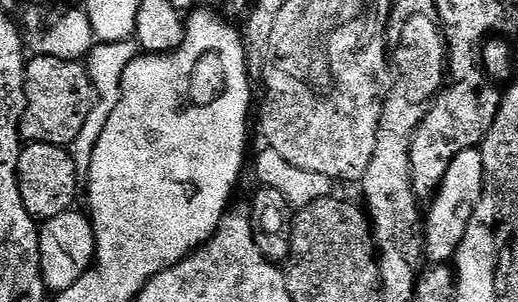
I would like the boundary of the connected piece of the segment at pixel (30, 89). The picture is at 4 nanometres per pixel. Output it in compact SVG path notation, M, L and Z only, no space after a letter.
M31 56L26 62L26 106L18 131L26 143L48 143L69 147L80 134L91 114L95 100L93 81L89 78L87 66L82 61L69 61L43 56Z

